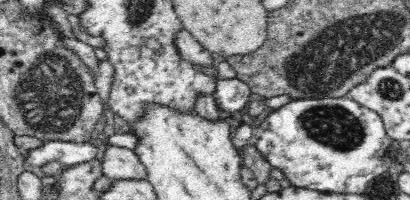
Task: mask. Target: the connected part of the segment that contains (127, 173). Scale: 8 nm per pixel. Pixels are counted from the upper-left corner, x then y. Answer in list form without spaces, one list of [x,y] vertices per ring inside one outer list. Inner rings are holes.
[[[102,145],[101,168],[105,178],[144,179],[147,177],[145,165],[135,152],[110,145]]]

